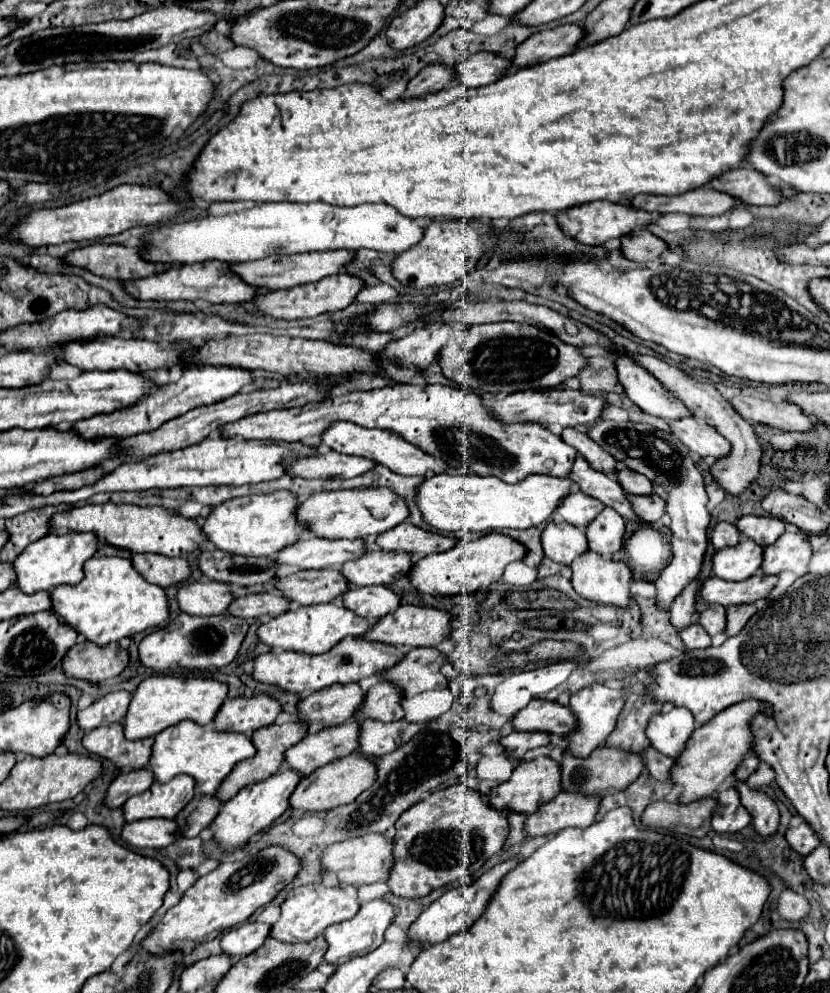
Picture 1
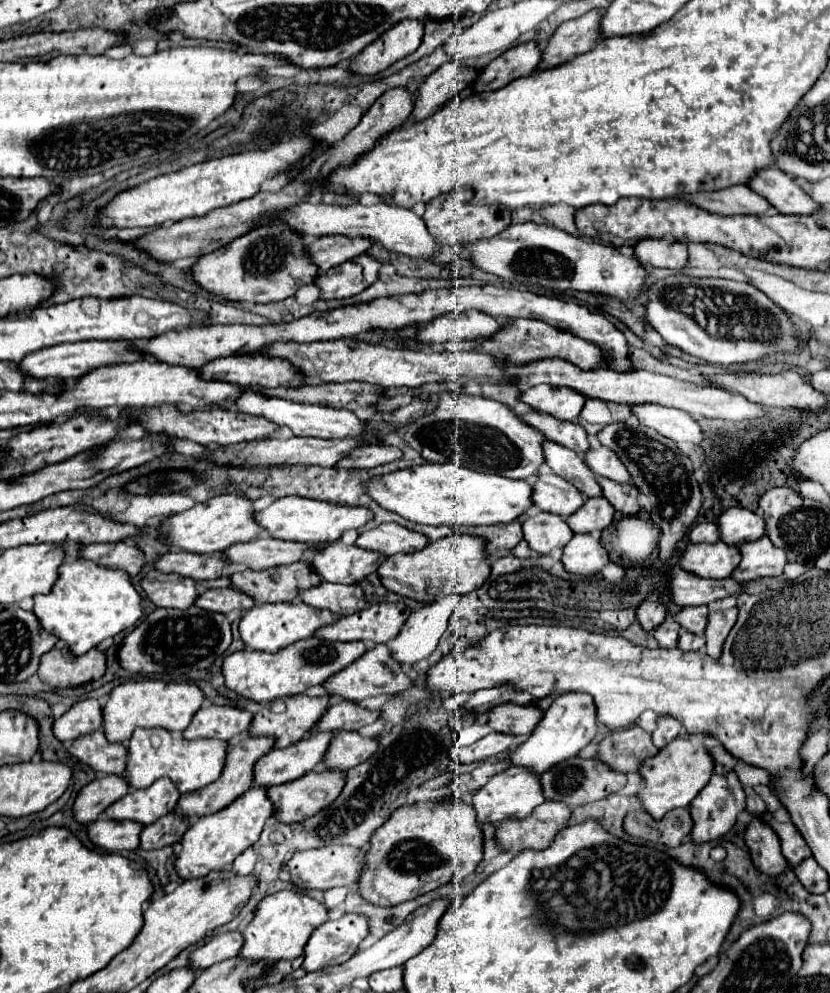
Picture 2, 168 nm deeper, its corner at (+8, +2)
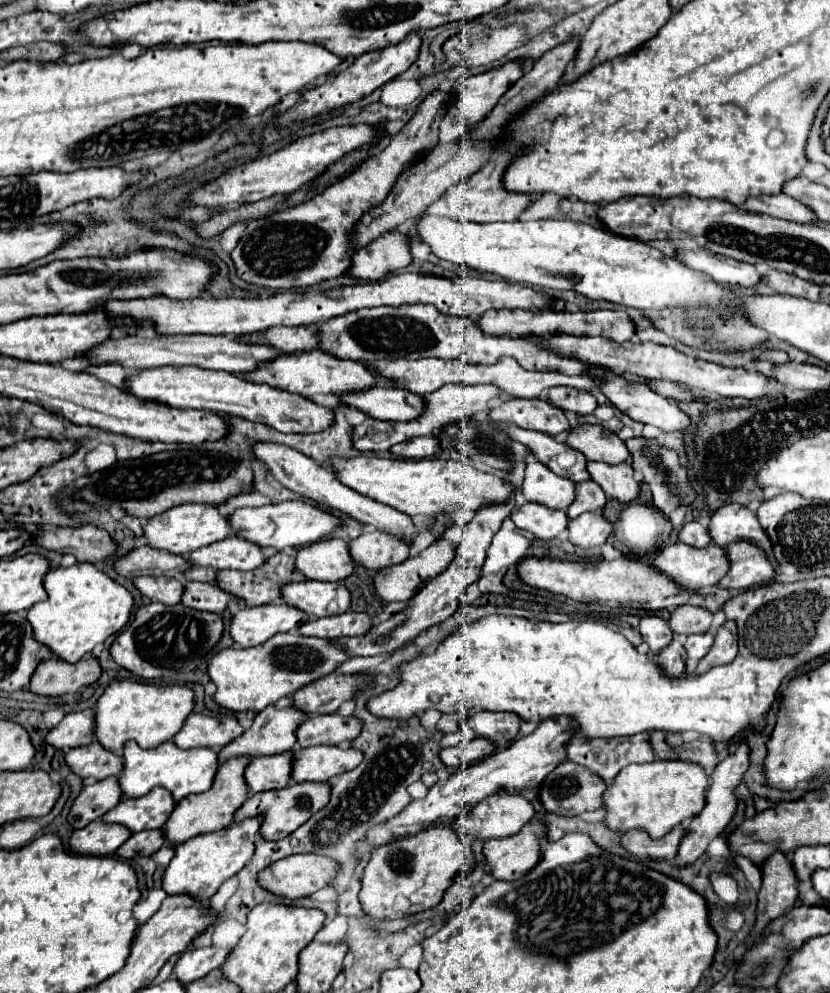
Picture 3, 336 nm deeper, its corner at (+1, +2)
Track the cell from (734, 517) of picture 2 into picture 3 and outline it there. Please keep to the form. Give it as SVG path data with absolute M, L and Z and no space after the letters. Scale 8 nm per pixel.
M740 504L720 506L710 518L708 532L710 532L712 542L722 548L728 546L730 542L746 540L760 546L768 554L772 552L772 544L766 532L762 530L756 514Z

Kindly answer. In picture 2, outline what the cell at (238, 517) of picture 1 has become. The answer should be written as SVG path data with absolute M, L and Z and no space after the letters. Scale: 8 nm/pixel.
M223 494L209 498L203 504L195 504L187 512L179 512L167 518L163 526L165 524L169 526L169 530L165 532L165 540L171 546L197 554L223 554L229 546L239 542L251 542L263 532L263 528L255 520L255 510L251 500L239 494Z

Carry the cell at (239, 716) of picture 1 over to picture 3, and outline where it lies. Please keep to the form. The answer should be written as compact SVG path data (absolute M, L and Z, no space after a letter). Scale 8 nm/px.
M190 714L182 730L172 738L180 748L222 748L242 734L242 726L232 716Z

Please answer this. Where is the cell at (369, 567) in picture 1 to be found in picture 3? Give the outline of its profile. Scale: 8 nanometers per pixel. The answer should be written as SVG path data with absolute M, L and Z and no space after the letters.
M324 538L314 544L302 546L296 556L298 570L310 580L336 582L354 572L348 544L340 538Z

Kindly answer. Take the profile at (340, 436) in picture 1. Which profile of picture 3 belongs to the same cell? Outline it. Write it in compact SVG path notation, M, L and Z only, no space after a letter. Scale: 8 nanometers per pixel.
M160 366L152 370L140 370L126 378L126 388L138 398L162 402L174 408L210 410L218 414L240 416L252 422L262 422L278 432L320 432L332 424L332 410L324 408L300 394L290 394L268 384L256 384L236 374L204 370L198 366Z

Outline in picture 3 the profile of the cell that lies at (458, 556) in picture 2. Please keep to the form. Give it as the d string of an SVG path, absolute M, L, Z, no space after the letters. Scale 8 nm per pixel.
M440 538L438 542L430 544L426 550L422 550L418 556L404 560L402 564L396 566L388 566L384 570L378 570L374 576L374 590L376 590L376 598L390 604L390 602L406 602L410 600L430 578L436 578L442 570L446 570L446 566L450 566L450 562L454 560L454 544Z

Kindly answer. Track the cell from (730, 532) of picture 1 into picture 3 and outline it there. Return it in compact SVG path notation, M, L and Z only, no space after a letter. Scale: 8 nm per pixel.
M692 520L692 522L686 522L678 534L678 538L692 546L692 548L706 548L710 544L710 536L708 536L708 528L704 528L700 522Z

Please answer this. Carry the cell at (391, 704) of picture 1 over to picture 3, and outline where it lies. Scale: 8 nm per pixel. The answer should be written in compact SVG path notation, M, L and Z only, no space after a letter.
M326 714L318 718L306 718L302 726L298 726L296 738L302 748L318 746L318 744L338 746L352 742L360 734L360 730L362 730L362 722L358 722L358 718L354 716Z

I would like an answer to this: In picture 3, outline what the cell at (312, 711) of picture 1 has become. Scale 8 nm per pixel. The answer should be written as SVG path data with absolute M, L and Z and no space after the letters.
M268 706L268 708L264 708L262 712L256 714L254 724L252 724L240 738L236 738L234 742L226 744L226 746L218 752L218 762L226 762L228 758L236 758L236 756L256 758L256 756L272 756L272 754L288 752L288 750L292 750L294 744L296 744L294 730L296 730L296 726L300 726L302 722L304 722L302 714L298 714L292 706L286 706L286 708L282 708L282 710L276 710L274 706Z

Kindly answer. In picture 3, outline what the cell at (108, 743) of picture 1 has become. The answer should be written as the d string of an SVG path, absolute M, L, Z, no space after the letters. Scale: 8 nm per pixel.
M92 742L84 748L74 748L64 758L70 770L80 778L104 780L108 776L118 776L122 772L122 758L114 756L114 752L110 750L104 750L98 742Z

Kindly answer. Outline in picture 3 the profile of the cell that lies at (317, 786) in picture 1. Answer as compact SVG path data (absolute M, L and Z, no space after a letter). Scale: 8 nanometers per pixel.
M306 782L306 784L292 784L280 790L268 790L268 792L258 792L250 796L234 814L234 822L240 822L244 818L254 818L262 816L262 826L260 826L260 836L264 840L278 840L286 838L290 832L294 832L298 826L302 826L314 812L318 812L322 806L326 806L326 800L330 800L330 786L320 782Z

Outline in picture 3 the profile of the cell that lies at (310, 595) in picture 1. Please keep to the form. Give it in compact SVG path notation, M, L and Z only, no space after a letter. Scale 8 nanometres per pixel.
M284 552L272 554L262 566L258 566L258 568L254 568L254 570L250 570L250 572L242 572L242 570L222 570L222 572L216 574L216 584L218 584L224 592L240 598L246 606L260 606L260 604L276 602L276 600L280 598L280 588L282 588L286 582L302 582L302 580L306 580L306 578L296 570L294 558L288 556L288 554L284 554Z

